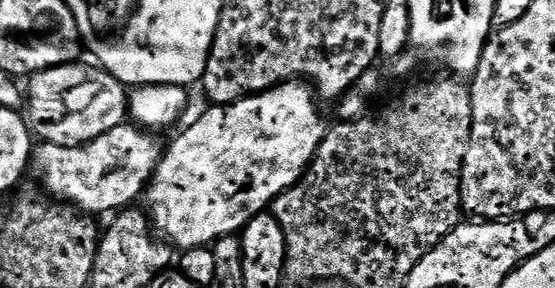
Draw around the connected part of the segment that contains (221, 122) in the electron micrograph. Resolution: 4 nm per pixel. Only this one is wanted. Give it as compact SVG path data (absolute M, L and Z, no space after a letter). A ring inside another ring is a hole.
M294 80L277 85L274 89L266 89L265 92L258 95L245 97L242 101L234 101L232 105L215 105L211 107L208 113L201 114L168 149L166 146L165 152L159 158L159 165L155 169L155 175L149 182L149 188L145 193L145 201L147 197L148 203L151 204L149 217L153 222L154 228L179 251L211 247L223 237L238 234L257 214L264 212L271 202L277 200L286 189L293 188L303 178L303 174L306 173L307 166L311 164L311 160L315 157L316 151L319 150L319 145L322 143L323 137L327 134L329 128L328 122L323 122L323 117L319 114L315 101L317 102L317 97L313 92L312 86Z

